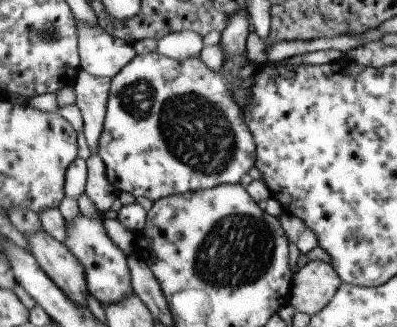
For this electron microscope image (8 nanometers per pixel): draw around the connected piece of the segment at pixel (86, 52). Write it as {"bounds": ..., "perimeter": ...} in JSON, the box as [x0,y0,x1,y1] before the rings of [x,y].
{"bounds":[77,24,136,79],"perimeter":[[[77,24],[81,68],[88,74],[113,79],[136,58],[133,44],[114,38],[101,27]]]}

